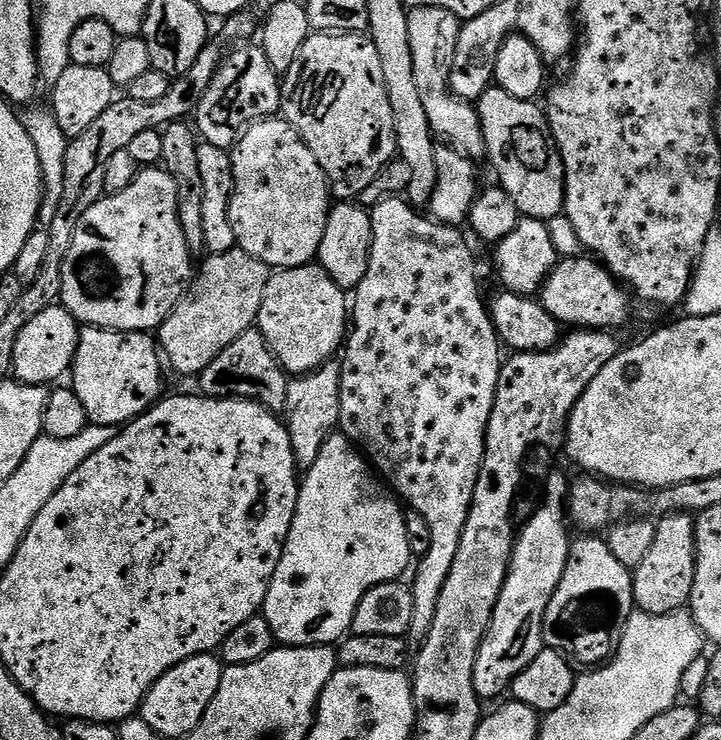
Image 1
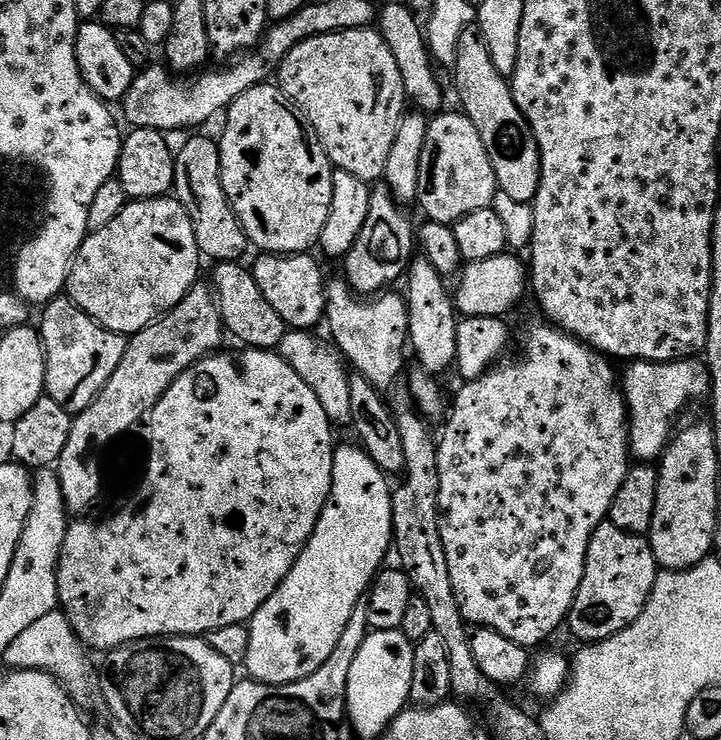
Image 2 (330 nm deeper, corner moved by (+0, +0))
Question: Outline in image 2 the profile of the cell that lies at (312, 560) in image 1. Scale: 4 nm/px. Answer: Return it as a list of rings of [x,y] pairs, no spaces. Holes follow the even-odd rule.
[[[355,443],[348,444],[343,448],[343,446],[337,447],[336,453],[334,454],[334,474],[332,475],[332,485],[330,486],[330,494],[328,495],[328,501],[326,502],[326,506],[322,510],[322,514],[318,518],[318,526],[314,530],[314,534],[308,539],[306,542],[306,546],[302,550],[302,554],[299,558],[294,562],[294,566],[290,570],[290,574],[286,574],[286,578],[281,582],[278,586],[278,590],[274,590],[274,594],[270,594],[270,598],[266,601],[261,608],[256,611],[254,615],[252,615],[250,621],[250,627],[248,629],[248,633],[250,634],[250,654],[246,654],[246,662],[243,667],[246,669],[247,675],[251,677],[251,679],[257,680],[259,684],[289,684],[290,682],[298,682],[302,678],[310,678],[310,674],[314,674],[314,670],[318,670],[318,666],[322,666],[322,662],[326,662],[326,658],[330,658],[330,654],[334,654],[334,650],[338,646],[338,642],[342,638],[342,630],[346,630],[346,622],[350,622],[350,614],[354,614],[354,606],[358,606],[358,602],[360,599],[366,596],[366,593],[369,588],[372,586],[373,580],[376,578],[376,573],[381,571],[385,567],[386,561],[384,559],[387,558],[388,552],[390,556],[390,549],[393,547],[394,541],[392,539],[392,493],[393,489],[388,488],[388,480],[389,477],[373,462],[368,455],[364,452],[363,448],[357,446]]]

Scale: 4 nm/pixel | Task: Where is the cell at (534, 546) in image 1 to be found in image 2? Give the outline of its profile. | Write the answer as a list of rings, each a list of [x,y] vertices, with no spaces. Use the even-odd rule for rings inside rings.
[[[547,322],[539,323],[525,330],[517,360],[509,364],[501,363],[485,376],[463,385],[465,388],[457,394],[456,401],[453,404],[451,401],[450,411],[442,424],[444,433],[439,433],[436,450],[442,550],[446,550],[450,582],[456,591],[464,619],[472,626],[498,630],[498,634],[510,638],[510,642],[518,642],[529,650],[539,649],[539,644],[550,639],[567,621],[568,612],[582,582],[590,538],[596,527],[608,520],[614,494],[618,494],[618,486],[622,486],[630,467],[628,405],[624,402],[624,393],[618,383],[618,372],[612,369],[613,361],[559,328]]]

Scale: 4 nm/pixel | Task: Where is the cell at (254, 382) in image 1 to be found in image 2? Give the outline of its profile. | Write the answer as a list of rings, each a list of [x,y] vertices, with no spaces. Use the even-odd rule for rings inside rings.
[[[220,262],[212,272],[211,283],[214,285],[216,302],[220,306],[220,318],[224,322],[227,335],[241,340],[241,345],[249,348],[263,348],[276,350],[282,338],[290,331],[288,324],[266,302],[266,294],[258,290],[258,282],[252,277],[247,267],[243,268],[240,262]]]

